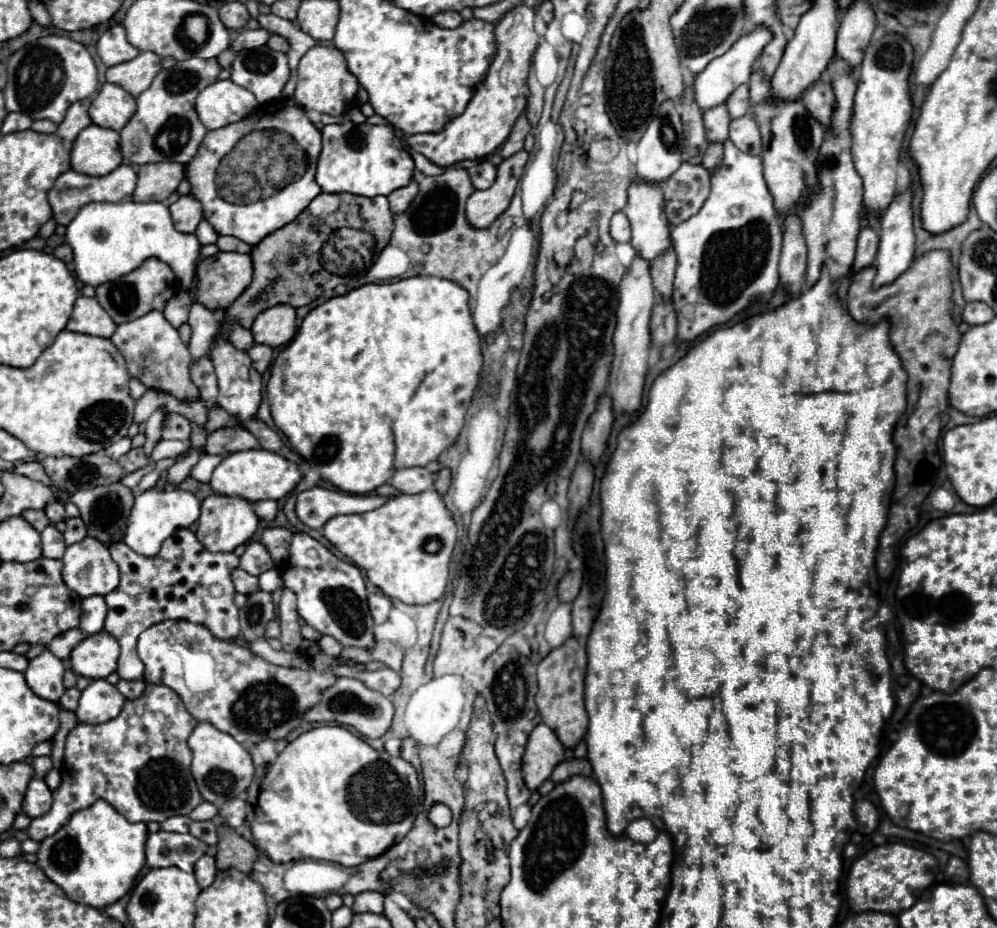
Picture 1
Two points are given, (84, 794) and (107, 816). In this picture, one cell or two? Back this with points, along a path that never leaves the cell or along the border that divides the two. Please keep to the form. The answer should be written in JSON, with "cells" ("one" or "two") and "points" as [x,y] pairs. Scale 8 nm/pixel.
{"cells":"two","points":[[40,843],[45,838],[55,834],[61,826],[64,826],[69,821],[73,814],[87,809],[100,799],[109,802],[129,822],[146,823]]}

